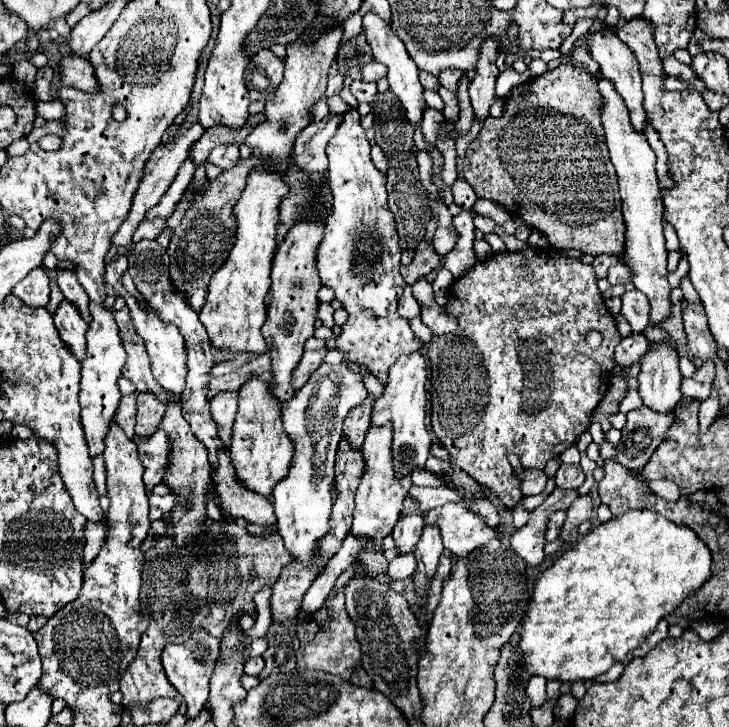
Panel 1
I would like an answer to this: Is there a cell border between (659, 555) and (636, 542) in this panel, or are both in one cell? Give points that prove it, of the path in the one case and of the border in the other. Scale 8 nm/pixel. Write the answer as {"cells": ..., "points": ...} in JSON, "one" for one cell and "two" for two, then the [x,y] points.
{"cells":"one","points":[[648,549]]}

